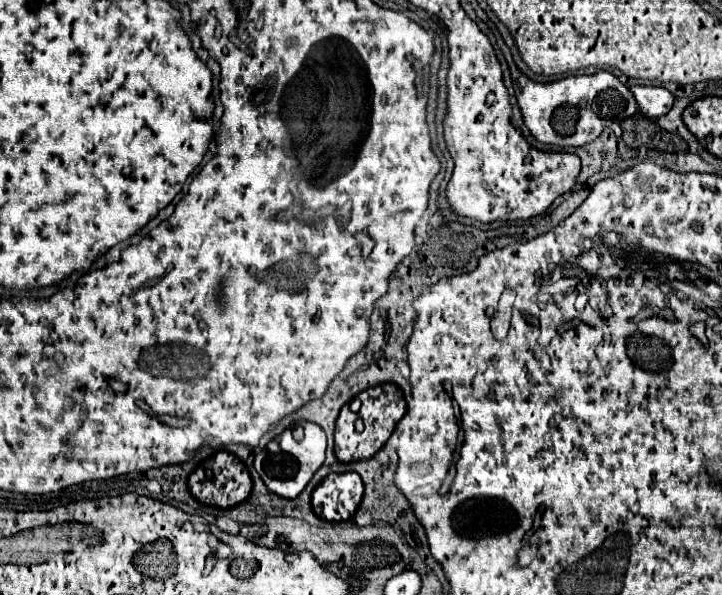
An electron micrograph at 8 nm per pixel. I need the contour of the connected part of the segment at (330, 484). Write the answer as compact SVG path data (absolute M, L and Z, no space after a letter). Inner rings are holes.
M331 473L313 491L311 505L323 520L346 521L358 509L363 493L364 484L357 473Z

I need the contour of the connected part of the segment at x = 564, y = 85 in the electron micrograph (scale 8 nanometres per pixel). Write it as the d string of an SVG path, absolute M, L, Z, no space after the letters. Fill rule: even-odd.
M511 72L515 96L531 134L543 144L555 146L585 146L593 142L613 122L623 122L637 112L637 102L631 90L619 82L613 72L595 72L589 76L567 76L555 82L533 82L523 72ZM557 110L557 130L553 116Z

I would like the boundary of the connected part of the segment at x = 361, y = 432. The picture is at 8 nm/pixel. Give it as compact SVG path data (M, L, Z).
M379 384L367 388L357 398L361 400L359 412L353 412L349 406L343 406L335 422L335 456L339 462L355 462L375 456L389 440L395 430L395 424L403 418L407 410L403 394L395 384Z

